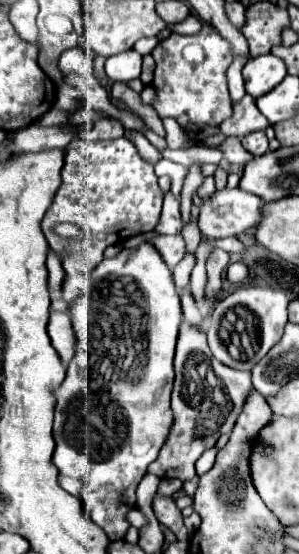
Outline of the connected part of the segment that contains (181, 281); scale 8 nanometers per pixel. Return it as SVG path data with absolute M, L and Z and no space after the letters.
M188 253L188 257L174 267L172 277L174 277L174 285L176 285L178 293L182 293L182 291L190 285L190 273L192 273L192 269L194 269L194 263L196 263L194 257Z

